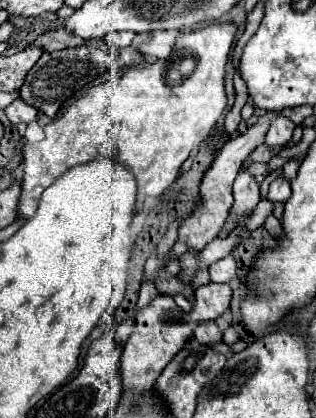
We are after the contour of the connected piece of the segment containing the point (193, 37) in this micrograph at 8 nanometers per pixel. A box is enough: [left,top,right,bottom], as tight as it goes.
[17,22,237,220]

